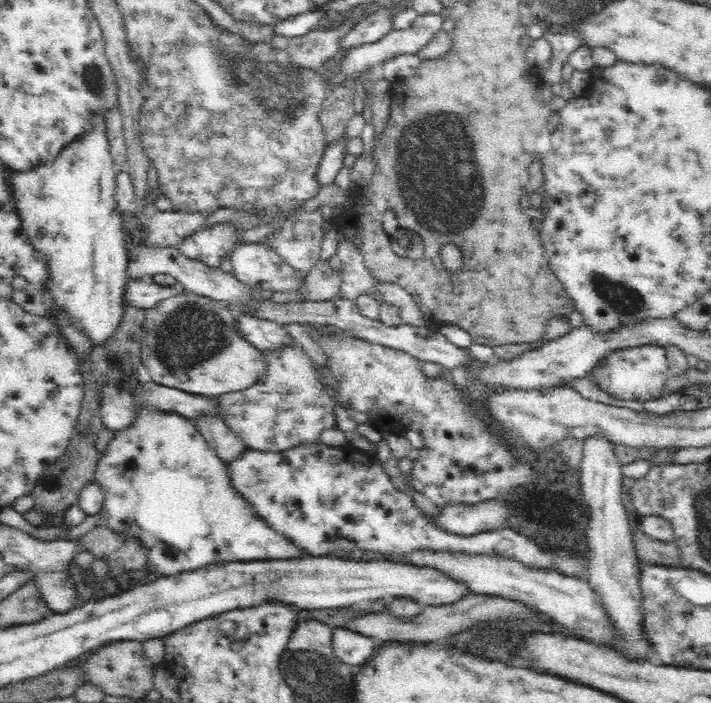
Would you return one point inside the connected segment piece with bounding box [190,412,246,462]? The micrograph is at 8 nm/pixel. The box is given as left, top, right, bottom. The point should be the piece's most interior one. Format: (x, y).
(217, 435)

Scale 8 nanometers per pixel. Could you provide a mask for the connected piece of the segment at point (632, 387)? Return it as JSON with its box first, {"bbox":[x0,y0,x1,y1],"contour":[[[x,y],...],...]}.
{"bbox":[601,344,669,400],"contour":[[[641,344],[617,349],[606,364],[605,375],[601,377],[602,388],[608,388],[612,395],[627,400],[650,400],[663,396],[662,388],[669,376],[667,373],[668,356],[662,345]]]}

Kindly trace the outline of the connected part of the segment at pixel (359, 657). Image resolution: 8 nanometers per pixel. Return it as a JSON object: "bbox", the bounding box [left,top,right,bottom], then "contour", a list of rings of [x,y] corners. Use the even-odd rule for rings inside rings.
{"bbox":[330,628,374,669],"contour":[[[344,628],[332,630],[330,644],[332,656],[338,662],[354,669],[371,655],[374,648],[371,638]]]}

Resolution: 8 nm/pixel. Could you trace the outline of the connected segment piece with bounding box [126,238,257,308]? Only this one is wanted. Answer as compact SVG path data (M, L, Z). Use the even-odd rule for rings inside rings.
M144 238L140 241L132 241L126 245L128 256L128 269L130 279L152 279L160 272L174 276L178 282L187 287L187 291L200 297L207 297L216 302L230 302L233 308L240 303L252 303L253 298L250 288L240 285L234 274L223 272L221 269L210 269L204 262L187 256L181 247L171 247L152 243Z

